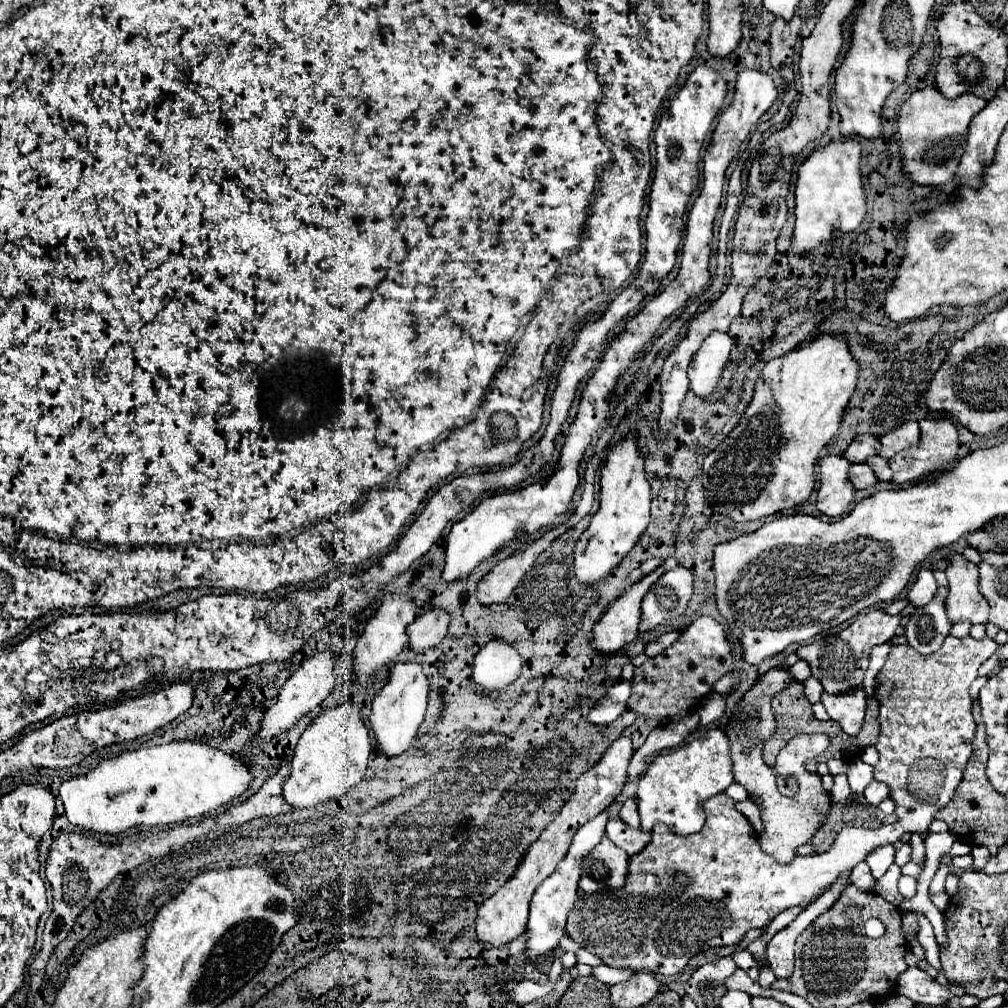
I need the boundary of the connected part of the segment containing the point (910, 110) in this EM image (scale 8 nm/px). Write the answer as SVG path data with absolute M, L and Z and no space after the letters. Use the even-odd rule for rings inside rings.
M936 87L914 91L902 105L898 115L900 163L906 179L918 185L940 185L954 177L956 163L966 149L968 123L986 107L986 99L964 93L954 99L944 97Z

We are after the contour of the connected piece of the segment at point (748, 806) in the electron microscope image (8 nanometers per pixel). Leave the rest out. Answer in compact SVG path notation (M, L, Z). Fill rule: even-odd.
M744 799L744 801L738 801L736 803L736 809L744 813L744 817L752 823L754 831L760 835L762 833L762 819L760 819L760 809L750 801L750 799Z

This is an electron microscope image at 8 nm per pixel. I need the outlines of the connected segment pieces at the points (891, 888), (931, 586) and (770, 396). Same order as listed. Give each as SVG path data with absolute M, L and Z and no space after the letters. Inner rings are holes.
M894 863L894 865L890 865L890 869L886 871L886 875L876 881L876 891L878 891L878 893L896 893L896 889L898 889L898 879L900 879L900 867Z
M920 569L916 581L912 583L912 587L910 587L908 593L906 593L906 599L908 599L910 605L922 607L922 605L926 605L926 603L934 597L936 587L938 587L938 585L936 585L936 581L934 581L934 577L932 577L932 571Z
M822 335L806 347L768 361L756 379L754 397L740 423L704 457L702 483L710 509L732 521L754 521L804 503L814 489L818 455L836 437L848 399L854 393L856 379L858 363L852 359L846 341L834 335Z

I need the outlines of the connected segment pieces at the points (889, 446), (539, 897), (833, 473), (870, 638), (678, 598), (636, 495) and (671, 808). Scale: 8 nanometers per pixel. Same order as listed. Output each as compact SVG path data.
M908 421L904 425L900 425L896 431L890 431L890 433L886 433L886 435L880 437L880 445L882 447L880 447L878 455L890 459L896 453L908 449L910 445L916 445L918 439L920 439L920 427L918 427L918 423L916 421Z
M600 813L598 817L594 817L592 821L588 821L586 825L582 825L572 841L572 847L566 855L564 861L558 863L556 871L552 873L552 877L548 877L534 893L532 903L530 903L530 919L528 919L528 939L526 939L526 949L524 949L524 957L528 961L536 961L538 957L546 955L548 951L552 951L558 941L564 937L564 927L566 927L566 919L570 909L574 907L574 901L578 897L578 881L580 881L580 867L582 867L582 857L586 853L590 853L590 849L594 849L602 837L604 837L604 827L608 821L608 813Z
M828 455L820 461L820 489L816 509L828 517L842 517L854 501L854 487L848 481L850 463L842 455Z
M874 609L870 613L860 613L860 615L856 615L854 623L850 627L846 627L844 631L840 631L838 635L822 637L812 643L806 643L806 645L798 647L796 653L800 659L810 663L812 673L814 673L814 677L818 677L822 681L824 691L844 693L862 683L864 671L868 669L870 649L874 645L890 641L896 635L896 627L900 625L900 619L902 619L900 615L888 615L882 609Z
M678 565L666 571L646 593L642 601L640 633L662 625L668 619L682 615L692 597L692 573Z
M628 433L608 451L600 475L600 509L574 549L574 569L580 583L604 579L636 545L650 523L650 483L644 471L644 455L638 449L638 435Z
M712 727L702 737L654 757L646 767L636 795L642 829L652 831L654 823L660 821L682 837L698 833L706 821L706 813L702 809L704 799L722 793L730 783L734 783L730 743L722 729Z

